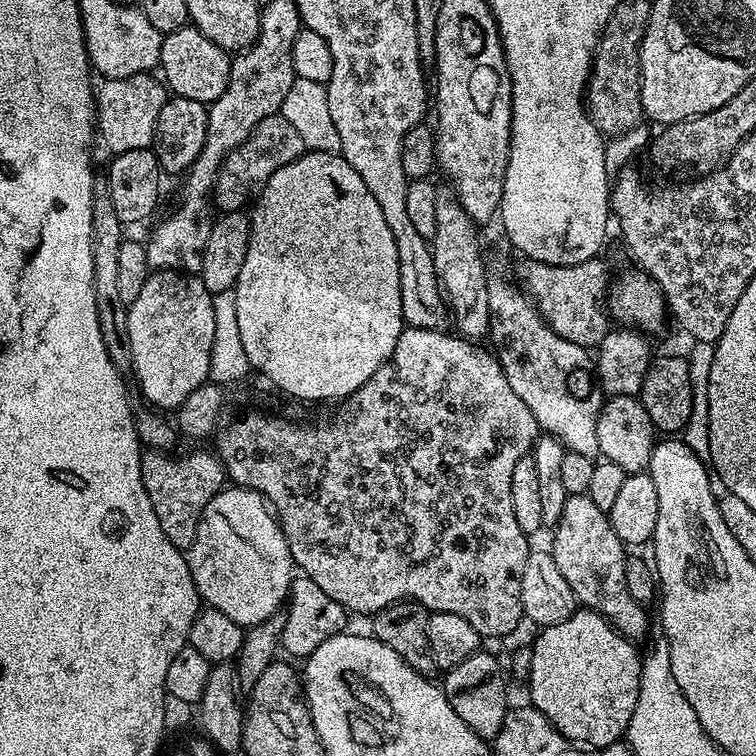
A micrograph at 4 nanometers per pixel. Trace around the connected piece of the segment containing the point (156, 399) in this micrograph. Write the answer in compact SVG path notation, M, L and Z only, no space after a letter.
M163 269L149 275L138 298L129 305L129 327L132 374L138 380L143 396L151 407L166 411L179 408L182 401L209 379L210 358L214 344L213 293L205 288L199 277L187 276L173 269Z

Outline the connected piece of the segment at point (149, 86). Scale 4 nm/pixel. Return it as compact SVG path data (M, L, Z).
M151 73L104 80L97 87L97 129L111 153L149 148L153 145L158 114L168 99L167 87Z

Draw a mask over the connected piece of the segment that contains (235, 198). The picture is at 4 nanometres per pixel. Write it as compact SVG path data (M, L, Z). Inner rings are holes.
M277 114L270 118L262 118L262 122L258 122L250 138L246 138L246 142L235 148L220 165L214 189L215 207L221 213L241 211L245 207L244 203L247 205L260 195L266 182L270 182L270 174L274 174L274 170L294 162L299 156L304 155L305 151L298 130L294 130L294 126L290 126L290 122L286 122L284 116Z

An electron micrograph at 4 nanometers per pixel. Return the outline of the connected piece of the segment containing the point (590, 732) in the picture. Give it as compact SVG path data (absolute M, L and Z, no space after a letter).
M578 610L566 622L543 629L531 646L533 661L526 677L531 707L538 709L567 740L577 745L595 750L617 743L625 735L638 702L642 656L636 653L637 645L598 613Z

